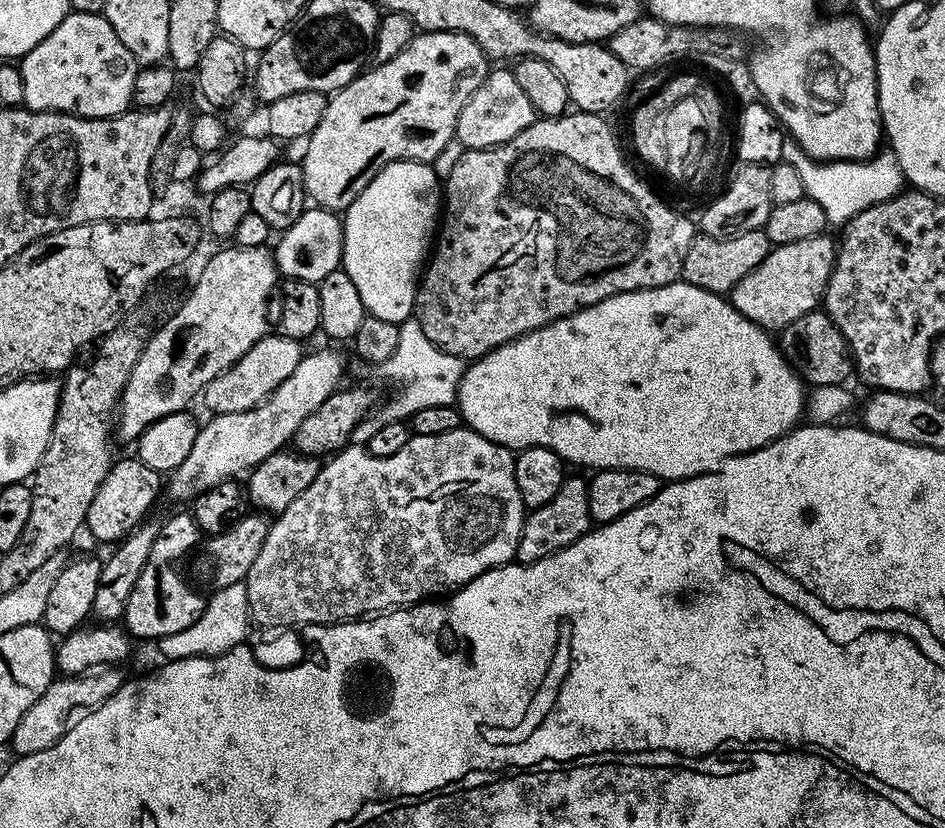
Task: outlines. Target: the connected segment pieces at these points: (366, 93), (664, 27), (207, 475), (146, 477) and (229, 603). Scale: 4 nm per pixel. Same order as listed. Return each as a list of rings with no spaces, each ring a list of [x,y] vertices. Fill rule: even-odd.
[[[420,32],[413,35],[411,42],[402,50],[402,54],[398,54],[393,60],[385,64],[369,67],[360,75],[355,76],[345,88],[340,89],[339,92],[331,93],[326,106],[326,114],[322,114],[322,122],[318,122],[318,126],[308,137],[306,141],[308,149],[304,152],[304,160],[302,159],[304,191],[310,197],[311,203],[329,210],[346,210],[354,202],[354,198],[358,198],[358,194],[362,194],[362,190],[366,190],[366,186],[376,177],[378,170],[382,170],[390,162],[395,160],[431,162],[438,154],[442,154],[442,146],[446,146],[446,142],[450,142],[455,137],[458,114],[462,114],[462,106],[466,106],[470,94],[474,94],[474,90],[478,90],[478,86],[482,86],[482,82],[488,76],[489,71],[490,61],[478,46],[478,42],[474,42],[474,38],[470,38],[461,32]]]
[[[644,14],[639,20],[630,22],[630,26],[622,26],[618,34],[606,41],[606,46],[612,51],[614,58],[622,58],[629,70],[636,71],[637,68],[640,72],[648,72],[679,56],[719,56],[722,50],[731,49],[728,48],[732,44],[731,38],[733,39],[727,31],[718,28],[687,28],[684,24],[667,24],[651,14]]]
[[[312,352],[309,356],[308,353],[301,355],[298,366],[294,366],[294,374],[290,374],[290,378],[286,378],[286,382],[282,382],[282,386],[275,388],[258,406],[234,414],[213,415],[212,421],[197,431],[194,446],[190,454],[186,454],[186,462],[182,462],[182,466],[178,466],[175,472],[171,473],[169,480],[172,481],[169,484],[167,481],[167,495],[169,492],[174,499],[187,501],[198,493],[213,488],[215,484],[221,484],[223,480],[239,477],[239,472],[241,474],[251,472],[266,458],[270,458],[270,454],[281,451],[291,441],[298,426],[302,426],[302,421],[309,414],[314,414],[314,410],[318,410],[318,406],[322,406],[322,402],[326,402],[326,398],[330,398],[330,394],[341,387],[340,379],[343,376],[344,368],[334,353]]]
[[[139,458],[117,459],[106,474],[106,478],[102,478],[102,486],[98,486],[94,502],[90,502],[90,510],[84,519],[86,532],[94,539],[108,544],[107,546],[115,545],[140,526],[145,517],[151,513],[148,511],[151,510],[152,503],[159,498],[160,492],[162,496],[161,473],[146,466]]]
[[[235,584],[225,588],[217,588],[207,597],[202,614],[194,626],[186,626],[186,630],[178,630],[178,634],[170,634],[158,642],[158,648],[168,660],[181,660],[191,656],[221,656],[239,644],[245,643],[249,638],[248,624],[250,613],[248,610],[248,595],[246,586]]]

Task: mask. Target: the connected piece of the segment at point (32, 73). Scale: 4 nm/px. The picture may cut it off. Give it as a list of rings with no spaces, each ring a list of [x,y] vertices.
[[[69,11],[62,22],[18,64],[26,85],[23,107],[34,112],[68,112],[72,116],[106,118],[129,111],[138,65],[122,46],[114,26],[100,12]]]

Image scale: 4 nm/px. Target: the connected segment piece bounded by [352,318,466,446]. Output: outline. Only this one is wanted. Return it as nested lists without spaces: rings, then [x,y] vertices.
[[[409,318],[400,324],[398,334],[398,350],[382,366],[385,372],[400,389],[392,396],[392,401],[380,413],[369,415],[354,430],[352,440],[357,445],[367,445],[368,439],[376,433],[383,424],[392,424],[396,420],[407,421],[418,410],[426,410],[426,406],[446,406],[456,404],[456,392],[460,388],[460,380],[464,376],[465,361],[459,360],[454,354],[446,354],[426,334],[422,334],[422,326],[414,318]]]

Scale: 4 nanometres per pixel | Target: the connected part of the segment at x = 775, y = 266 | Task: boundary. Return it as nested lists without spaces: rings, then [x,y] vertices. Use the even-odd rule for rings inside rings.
[[[831,235],[806,238],[802,242],[778,244],[766,254],[766,258],[742,282],[732,287],[730,302],[738,314],[742,314],[750,322],[764,329],[769,334],[779,333],[790,322],[802,318],[802,314],[810,314],[821,307],[824,291],[832,268],[836,264],[838,247]]]

